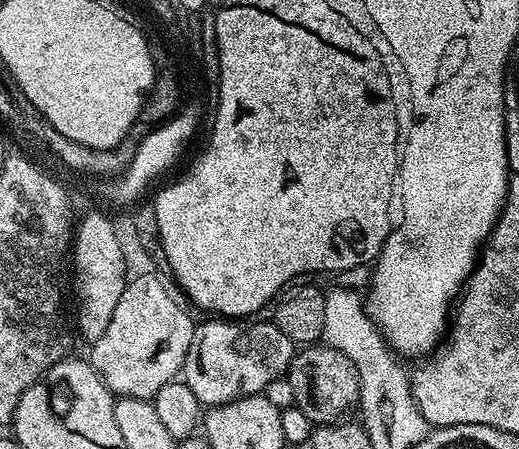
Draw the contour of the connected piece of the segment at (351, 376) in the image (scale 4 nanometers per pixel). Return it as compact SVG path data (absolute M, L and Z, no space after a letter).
M308 345L297 350L292 356L286 378L294 391L294 405L306 413L313 425L339 423L347 416L344 414L360 402L358 369L354 369L354 361L350 361L346 353L333 347Z

